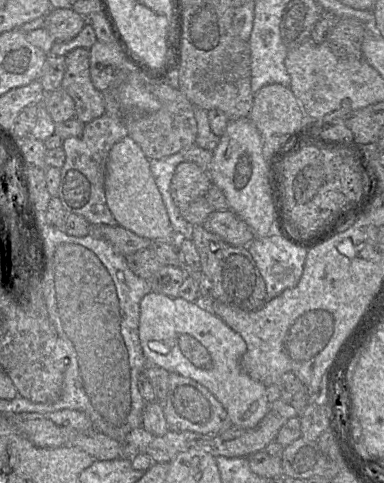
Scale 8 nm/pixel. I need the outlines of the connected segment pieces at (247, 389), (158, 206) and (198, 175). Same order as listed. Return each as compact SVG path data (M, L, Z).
M151 291L140 302L139 339L148 362L168 372L192 378L209 389L226 409L233 427L254 427L267 414L270 403L266 385L252 379L241 366L241 358L247 349L245 340L211 309L205 309L200 303L189 302L181 297L169 297Z
M129 135L115 143L109 152L106 165L105 194L107 206L121 227L150 240L178 244L180 239L184 239L177 237L173 230L162 196L151 173L149 159Z
M189 161L178 164L170 183L170 192L180 212L199 197L204 197L211 183L209 173L197 164Z

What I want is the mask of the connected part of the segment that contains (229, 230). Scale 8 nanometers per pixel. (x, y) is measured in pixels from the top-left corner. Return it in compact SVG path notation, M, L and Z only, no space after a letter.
M230 209L213 211L202 225L233 246L247 247L255 239L248 224Z

